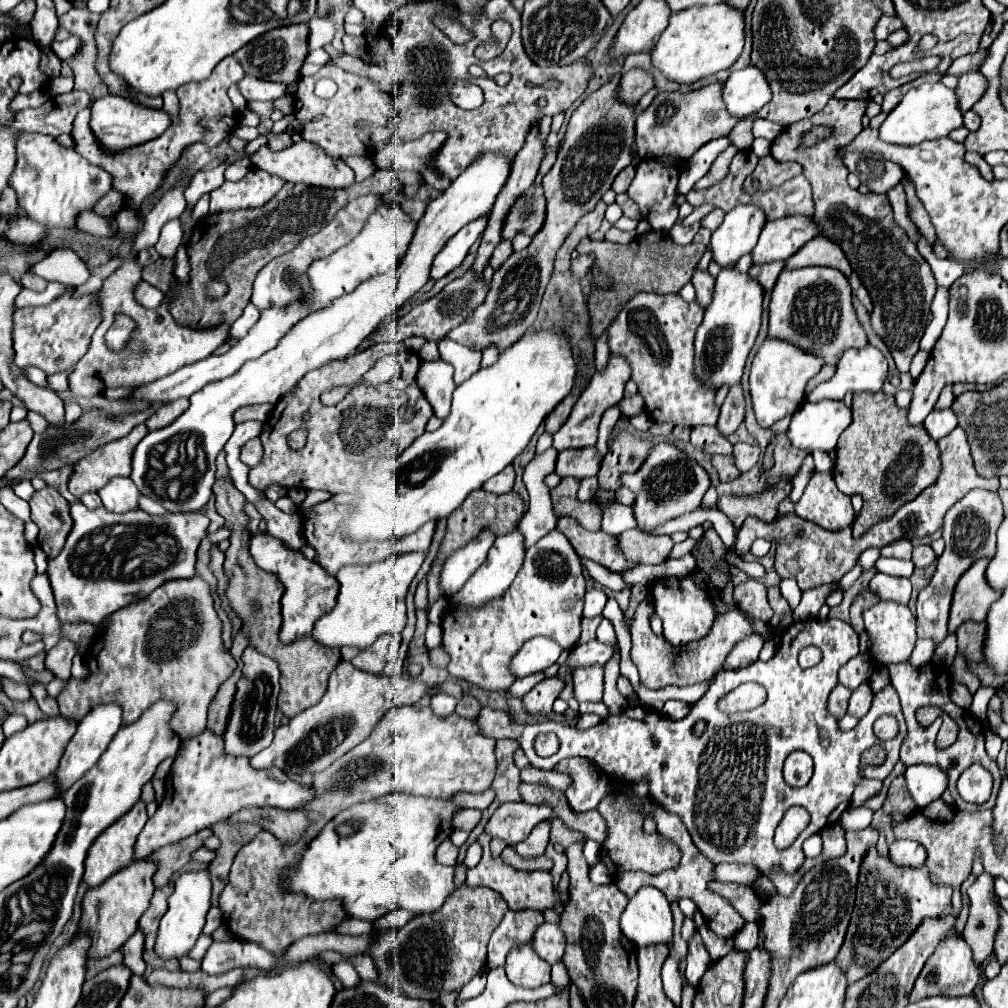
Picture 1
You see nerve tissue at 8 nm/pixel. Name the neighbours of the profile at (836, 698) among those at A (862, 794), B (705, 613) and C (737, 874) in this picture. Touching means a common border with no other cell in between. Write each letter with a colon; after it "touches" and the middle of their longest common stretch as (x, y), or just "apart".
A: apart
B: apart
C: apart

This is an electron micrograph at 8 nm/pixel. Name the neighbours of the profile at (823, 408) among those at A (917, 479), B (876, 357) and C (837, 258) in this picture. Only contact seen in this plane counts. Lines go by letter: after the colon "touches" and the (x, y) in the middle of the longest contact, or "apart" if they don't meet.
A: touches (843, 431)
B: touches (822, 400)
C: apart

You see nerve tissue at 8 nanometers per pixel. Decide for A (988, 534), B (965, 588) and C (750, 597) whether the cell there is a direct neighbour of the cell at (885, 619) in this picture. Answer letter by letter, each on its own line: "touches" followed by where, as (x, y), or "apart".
A: touches (915, 626)
B: apart
C: apart

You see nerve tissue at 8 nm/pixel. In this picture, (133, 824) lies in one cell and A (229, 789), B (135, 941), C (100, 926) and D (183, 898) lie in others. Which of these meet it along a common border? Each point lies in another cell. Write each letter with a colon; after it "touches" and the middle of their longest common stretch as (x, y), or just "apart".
A: touches (136, 839)
B: apart
C: touches (112, 875)
D: apart

